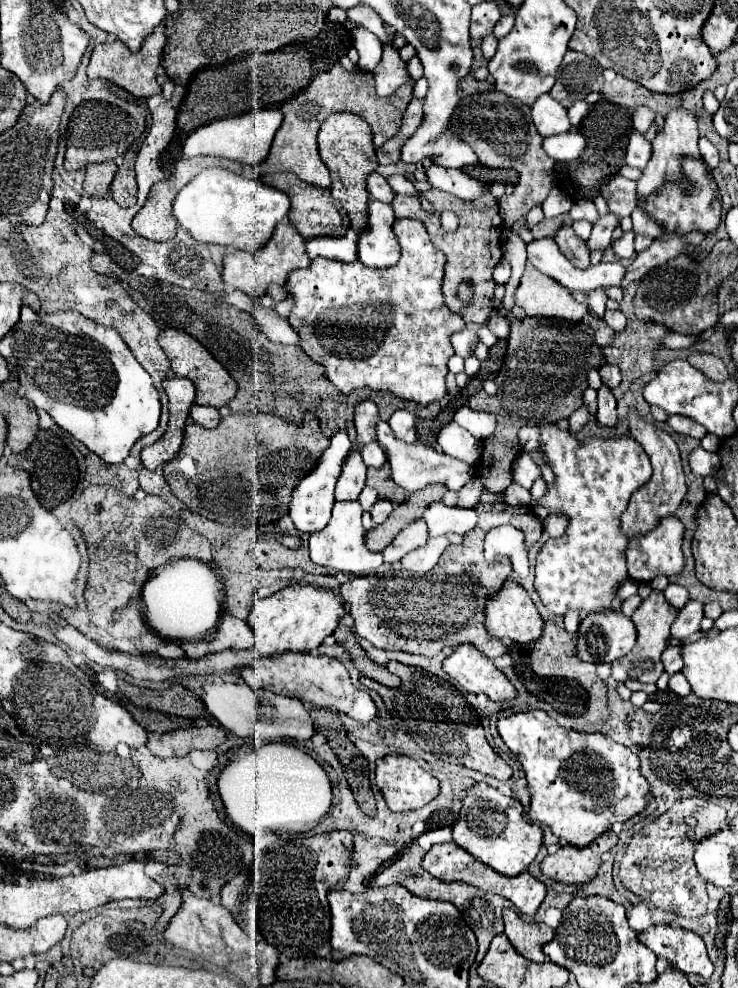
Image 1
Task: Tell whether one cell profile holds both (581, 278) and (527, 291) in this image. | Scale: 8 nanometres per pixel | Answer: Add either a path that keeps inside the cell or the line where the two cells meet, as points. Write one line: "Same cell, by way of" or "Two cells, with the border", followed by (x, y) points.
Two cells, with the border (527, 262), (530, 262), (540, 273), (555, 279), (560, 285), (563, 285), (571, 292)

